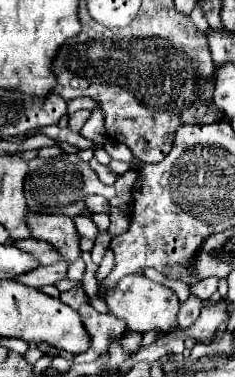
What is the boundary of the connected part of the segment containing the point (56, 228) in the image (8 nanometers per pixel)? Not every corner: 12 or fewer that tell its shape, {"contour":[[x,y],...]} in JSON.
{"contour":[[31,215],[31,239],[67,265],[81,259],[79,233],[63,215]]}

